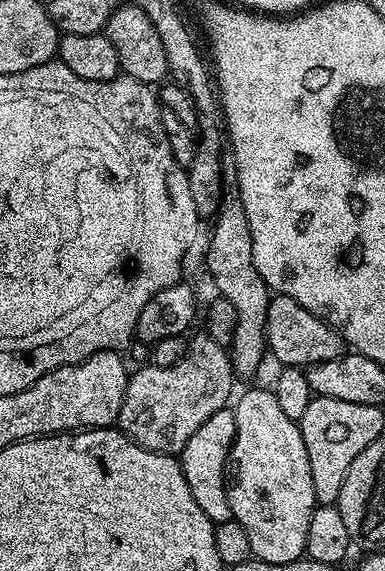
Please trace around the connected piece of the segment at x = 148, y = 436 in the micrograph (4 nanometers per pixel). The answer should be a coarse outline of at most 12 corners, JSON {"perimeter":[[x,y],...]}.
{"perimeter":[[199,332],[168,368],[127,377],[117,429],[181,455],[236,373]]}

